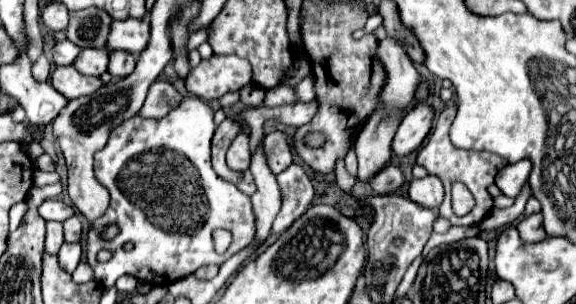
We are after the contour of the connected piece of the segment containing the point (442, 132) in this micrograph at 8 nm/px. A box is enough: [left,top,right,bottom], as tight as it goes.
[416,105,506,227]

